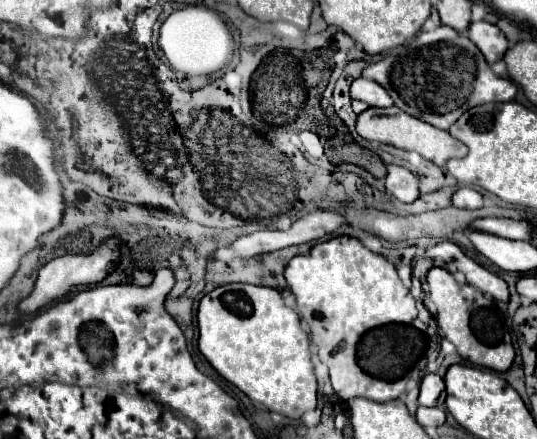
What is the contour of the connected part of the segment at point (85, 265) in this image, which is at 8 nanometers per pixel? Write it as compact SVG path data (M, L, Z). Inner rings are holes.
M109 239L109 241L103 241L103 245L95 253L91 253L91 255L65 255L65 257L49 261L39 271L39 279L35 283L33 293L27 299L21 301L19 313L21 315L35 315L41 307L53 303L55 299L59 299L63 295L67 295L71 291L71 287L101 283L113 271L113 267L117 265L117 257L119 257L117 247L119 247L119 239Z

